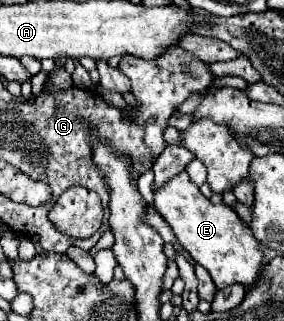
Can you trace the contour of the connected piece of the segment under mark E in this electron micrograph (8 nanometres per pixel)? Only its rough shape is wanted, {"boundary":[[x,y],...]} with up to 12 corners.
{"boundary":[[177,175],[153,207],[219,289],[257,285],[263,249]]}

